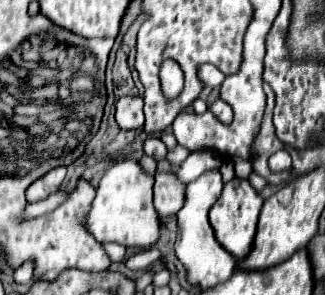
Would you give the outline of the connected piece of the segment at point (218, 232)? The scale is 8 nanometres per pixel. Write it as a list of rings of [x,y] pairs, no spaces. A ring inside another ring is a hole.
[[[234,177],[232,181],[224,183],[224,191],[218,197],[216,205],[210,209],[210,225],[214,229],[216,239],[220,241],[220,245],[234,255],[236,259],[246,257],[252,241],[254,241],[254,233],[256,233],[256,223],[258,223],[258,215],[262,209],[264,199],[256,193],[256,189],[248,183],[248,179],[238,179]]]

